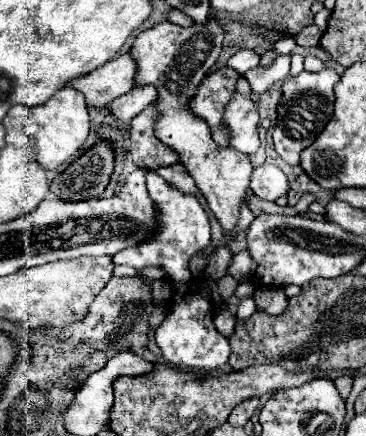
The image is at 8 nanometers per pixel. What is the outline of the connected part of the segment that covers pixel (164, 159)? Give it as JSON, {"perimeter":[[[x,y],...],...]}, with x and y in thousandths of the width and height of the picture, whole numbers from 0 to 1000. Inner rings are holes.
{"perimeter":[[[410,239],[355,280],[355,353],[377,385],[426,390],[437,381],[470,381],[492,372],[492,358],[481,358],[481,349],[448,339],[448,330],[426,321],[426,266],[437,266],[426,257],[426,239]]]}

